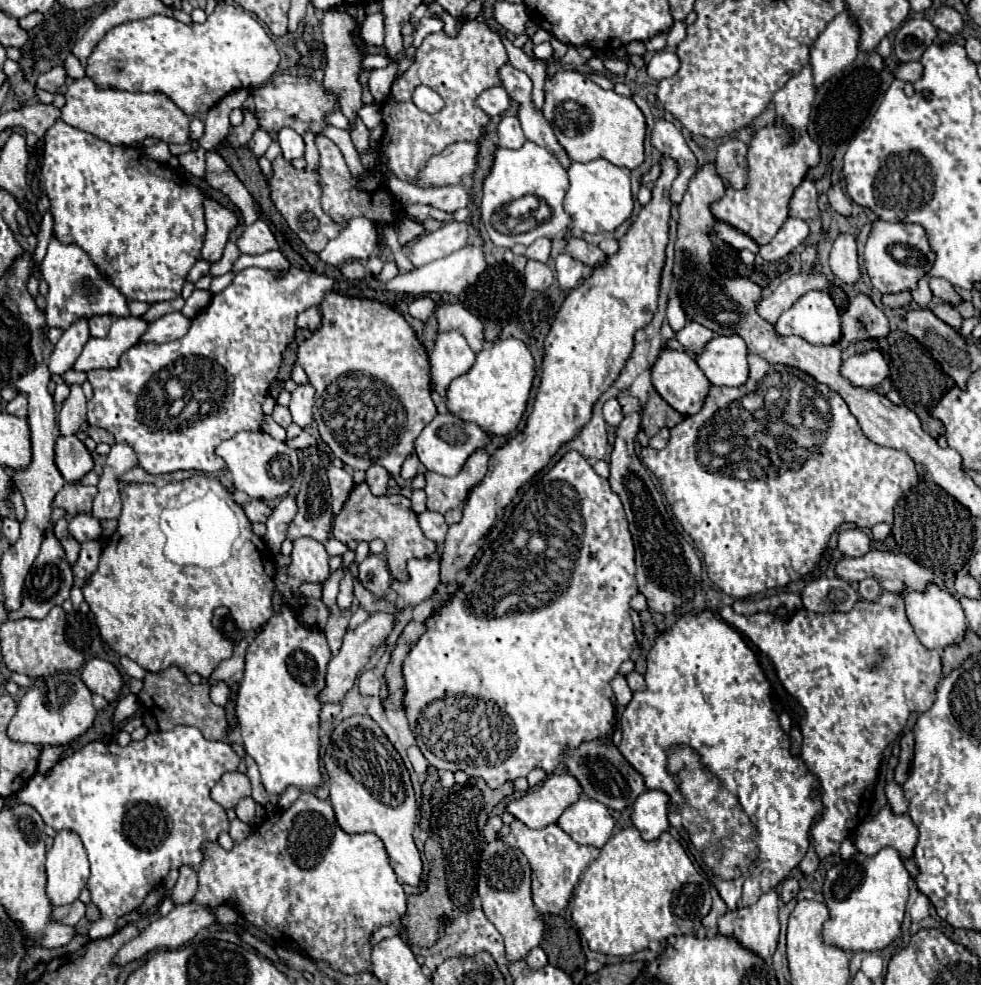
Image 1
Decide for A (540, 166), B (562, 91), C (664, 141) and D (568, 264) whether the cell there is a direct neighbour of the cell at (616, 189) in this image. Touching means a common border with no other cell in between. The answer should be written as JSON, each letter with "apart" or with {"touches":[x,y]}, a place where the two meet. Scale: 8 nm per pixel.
{"A":{"touches":[563,201]},"B":{"touches":[604,159]},"C":"apart","D":"apart"}

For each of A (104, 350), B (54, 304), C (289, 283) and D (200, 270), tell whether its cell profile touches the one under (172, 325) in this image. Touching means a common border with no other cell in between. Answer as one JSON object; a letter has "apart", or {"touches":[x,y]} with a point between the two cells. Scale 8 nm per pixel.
{"A":{"touches":[144,332]},"B":"apart","C":{"touches":[169,341]},"D":"apart"}

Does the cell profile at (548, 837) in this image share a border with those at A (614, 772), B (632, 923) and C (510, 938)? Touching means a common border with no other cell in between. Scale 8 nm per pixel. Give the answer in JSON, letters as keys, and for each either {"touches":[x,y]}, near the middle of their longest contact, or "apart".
{"A":"apart","B":{"touches":[580,875]},"C":{"touches":[530,872]}}

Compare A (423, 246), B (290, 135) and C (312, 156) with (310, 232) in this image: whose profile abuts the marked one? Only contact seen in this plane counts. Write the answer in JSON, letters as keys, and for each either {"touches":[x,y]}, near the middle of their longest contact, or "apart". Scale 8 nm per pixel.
{"A":"apart","B":{"touches":[286,159]},"C":{"touches":[310,171]}}

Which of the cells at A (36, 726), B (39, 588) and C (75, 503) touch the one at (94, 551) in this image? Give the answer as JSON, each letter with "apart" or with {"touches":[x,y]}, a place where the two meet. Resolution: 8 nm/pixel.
{"A":"apart","B":{"touches":[73,575]},"C":"apart"}

